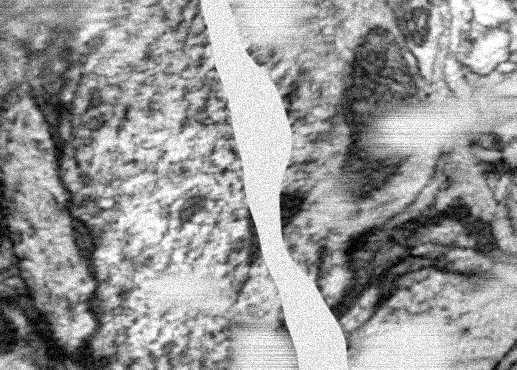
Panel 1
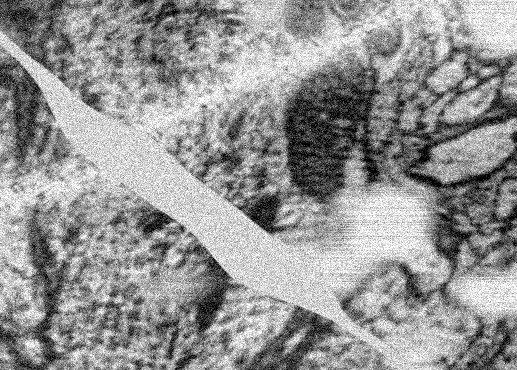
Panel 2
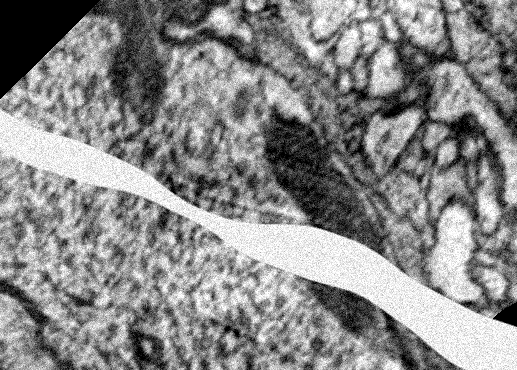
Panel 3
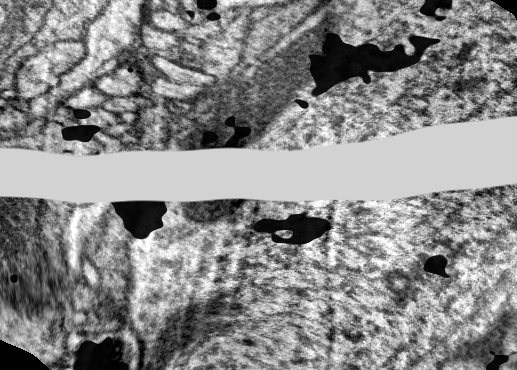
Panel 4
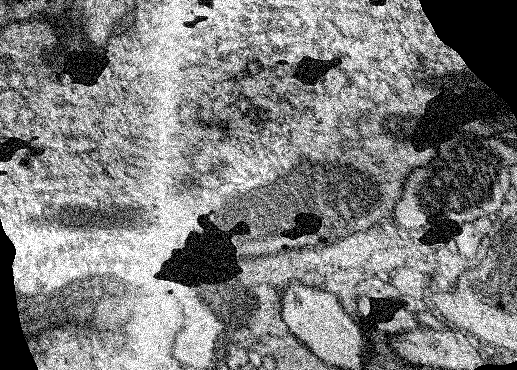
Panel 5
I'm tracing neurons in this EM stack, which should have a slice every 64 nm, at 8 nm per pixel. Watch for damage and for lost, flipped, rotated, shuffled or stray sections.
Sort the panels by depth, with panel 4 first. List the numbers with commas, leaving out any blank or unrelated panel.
4, 3, 5, 2, 1

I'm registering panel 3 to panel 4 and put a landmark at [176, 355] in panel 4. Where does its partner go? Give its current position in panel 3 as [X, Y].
[133, 97]

